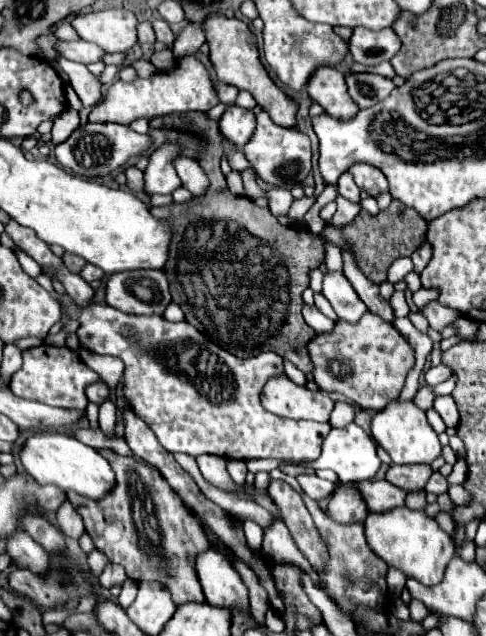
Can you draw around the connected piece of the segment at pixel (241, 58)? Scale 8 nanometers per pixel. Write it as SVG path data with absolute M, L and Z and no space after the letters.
M207 16L203 20L203 30L205 38L209 44L209 60L215 68L215 74L219 82L233 84L239 90L249 90L257 104L263 106L265 112L273 116L273 122L279 126L295 126L295 112L297 112L297 102L291 100L267 74L263 64L259 62L259 52L257 52L257 42L255 34L249 30L249 26L237 18L227 18L227 16Z

